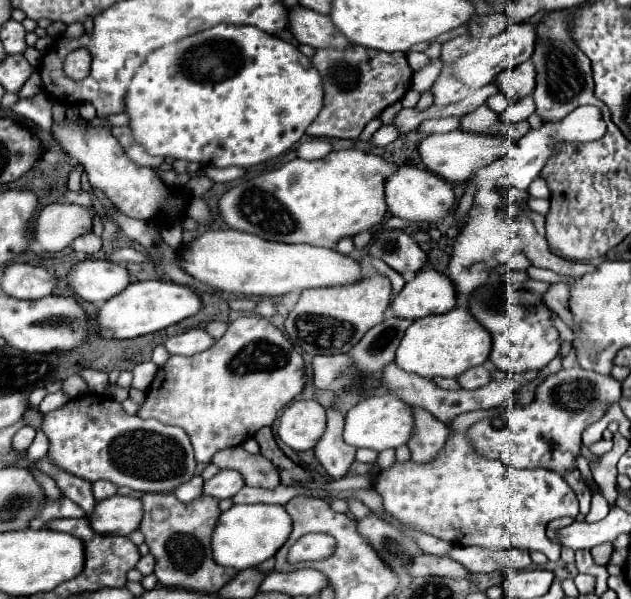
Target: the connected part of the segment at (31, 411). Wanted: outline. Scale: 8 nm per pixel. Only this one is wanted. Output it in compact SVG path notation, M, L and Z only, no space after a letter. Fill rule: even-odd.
M31 405L25 409L25 415L23 417L25 417L25 425L29 425L29 427L33 427L37 431L41 429L43 419L45 419L45 415L37 407L31 407Z

